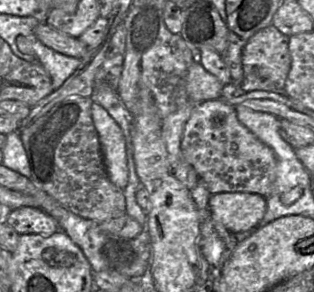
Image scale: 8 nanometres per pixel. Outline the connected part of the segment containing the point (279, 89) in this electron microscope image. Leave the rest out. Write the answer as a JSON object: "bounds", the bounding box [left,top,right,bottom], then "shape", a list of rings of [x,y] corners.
{"bounds":[237,25,291,93],"shape":[[[272,25],[258,31],[243,48],[242,66],[243,80],[237,85],[240,91],[284,93],[286,79],[291,68],[288,36]]]}

